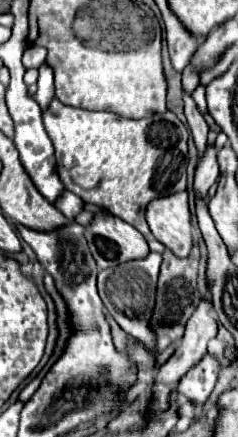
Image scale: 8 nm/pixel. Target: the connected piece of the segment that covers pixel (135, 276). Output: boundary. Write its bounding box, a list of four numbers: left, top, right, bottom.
[97,252,161,348]

